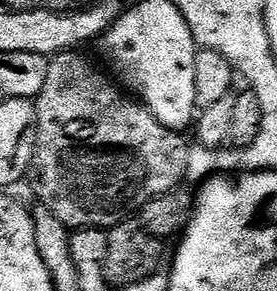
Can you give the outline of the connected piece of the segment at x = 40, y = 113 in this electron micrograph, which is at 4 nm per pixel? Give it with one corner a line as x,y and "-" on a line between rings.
66,51
49,61
43,91
39,91
35,98
37,134
27,182
41,200
38,201
40,208
51,211
51,215
55,215
55,219
70,231
108,230
128,218
125,216
132,209
133,212
140,210
151,198
170,193
186,180
191,145
181,138
184,136
178,130
163,127
163,123
159,123
159,119
155,119
140,101
122,92
108,76
105,78
79,54

